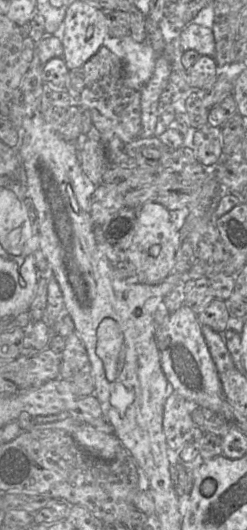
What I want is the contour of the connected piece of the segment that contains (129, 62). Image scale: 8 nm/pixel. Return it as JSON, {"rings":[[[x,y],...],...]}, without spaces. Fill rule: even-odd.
{"rings":[[[129,34],[119,38],[123,40],[123,62],[129,82],[144,86],[154,73],[158,54],[148,42],[137,42]]]}

